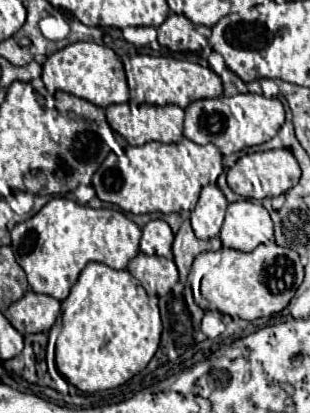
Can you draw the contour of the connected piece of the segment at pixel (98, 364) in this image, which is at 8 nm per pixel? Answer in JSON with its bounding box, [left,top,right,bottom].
[55,262,163,392]

